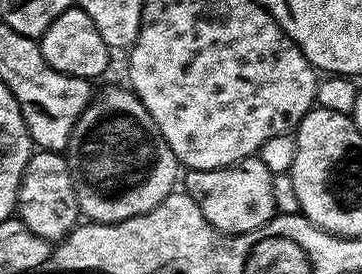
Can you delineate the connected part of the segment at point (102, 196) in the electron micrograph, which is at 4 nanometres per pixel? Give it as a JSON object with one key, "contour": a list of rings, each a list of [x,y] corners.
{"contour":[[[123,87],[96,90],[89,106],[83,110],[81,117],[77,117],[77,125],[73,125],[73,133],[67,143],[65,158],[75,182],[79,213],[84,220],[92,223],[116,223],[149,213],[149,209],[161,205],[161,201],[176,190],[175,178],[179,171],[181,175],[181,164],[173,149],[169,149],[165,137],[161,137],[153,117],[149,117],[135,92]]]}

